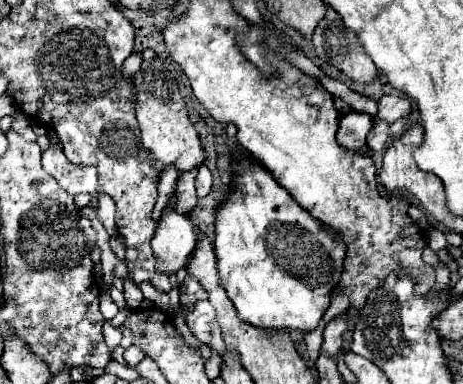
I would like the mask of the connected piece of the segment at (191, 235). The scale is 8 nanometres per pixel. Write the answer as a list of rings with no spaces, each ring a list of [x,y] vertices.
[[[176,193],[168,199],[162,217],[152,239],[152,251],[156,257],[156,269],[164,273],[180,271],[198,241],[198,229],[194,225],[194,213],[180,213],[174,209]]]

